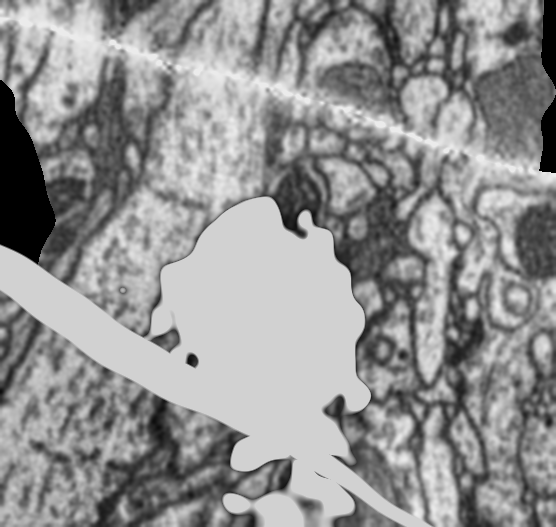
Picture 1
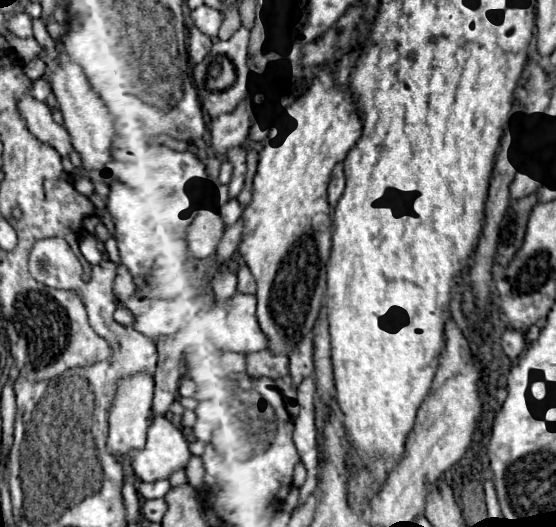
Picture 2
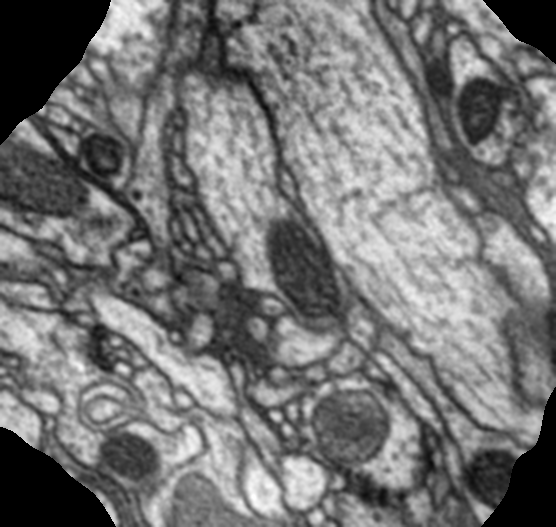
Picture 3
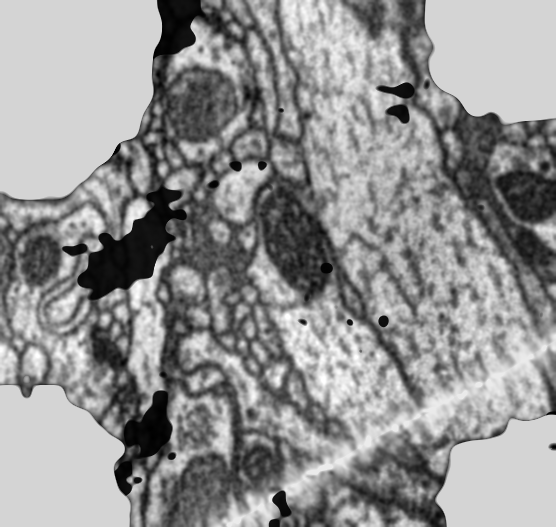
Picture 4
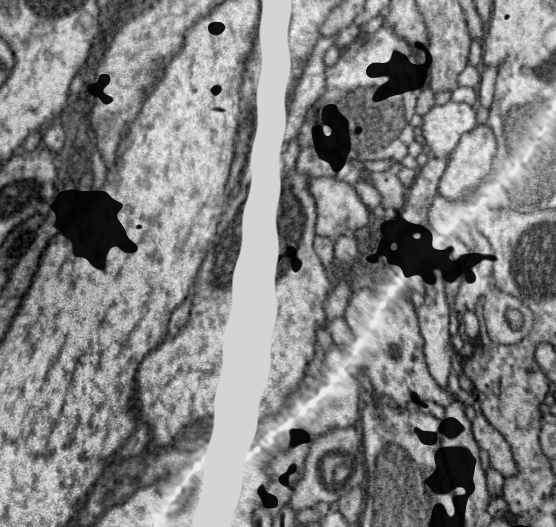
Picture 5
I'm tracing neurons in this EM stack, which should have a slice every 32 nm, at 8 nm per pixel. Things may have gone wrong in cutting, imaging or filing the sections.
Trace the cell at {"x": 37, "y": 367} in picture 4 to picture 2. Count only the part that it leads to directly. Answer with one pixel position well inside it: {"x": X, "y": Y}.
{"x": 4, "y": 236}

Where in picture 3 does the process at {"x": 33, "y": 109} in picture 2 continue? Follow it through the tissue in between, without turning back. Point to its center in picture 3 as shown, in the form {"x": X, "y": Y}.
{"x": 32, "y": 295}

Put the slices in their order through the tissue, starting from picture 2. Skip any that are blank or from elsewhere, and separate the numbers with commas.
2, 5, 1, 3, 4

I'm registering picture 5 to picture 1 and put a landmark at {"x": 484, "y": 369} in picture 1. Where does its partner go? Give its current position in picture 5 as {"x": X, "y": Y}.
{"x": 492, "y": 377}

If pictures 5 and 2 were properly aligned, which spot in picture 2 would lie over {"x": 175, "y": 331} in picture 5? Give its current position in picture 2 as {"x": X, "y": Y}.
{"x": 336, "y": 172}

